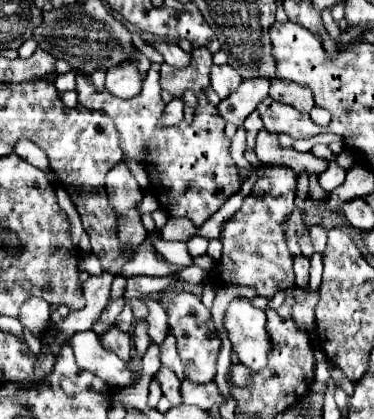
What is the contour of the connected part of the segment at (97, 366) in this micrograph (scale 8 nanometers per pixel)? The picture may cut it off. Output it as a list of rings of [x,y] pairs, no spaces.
[[[93,331],[73,335],[69,339],[69,347],[73,349],[77,365],[81,369],[99,375],[109,385],[123,387],[135,383],[135,375],[129,371],[127,363],[121,363],[117,355],[105,351],[105,347],[101,347],[101,341]]]

